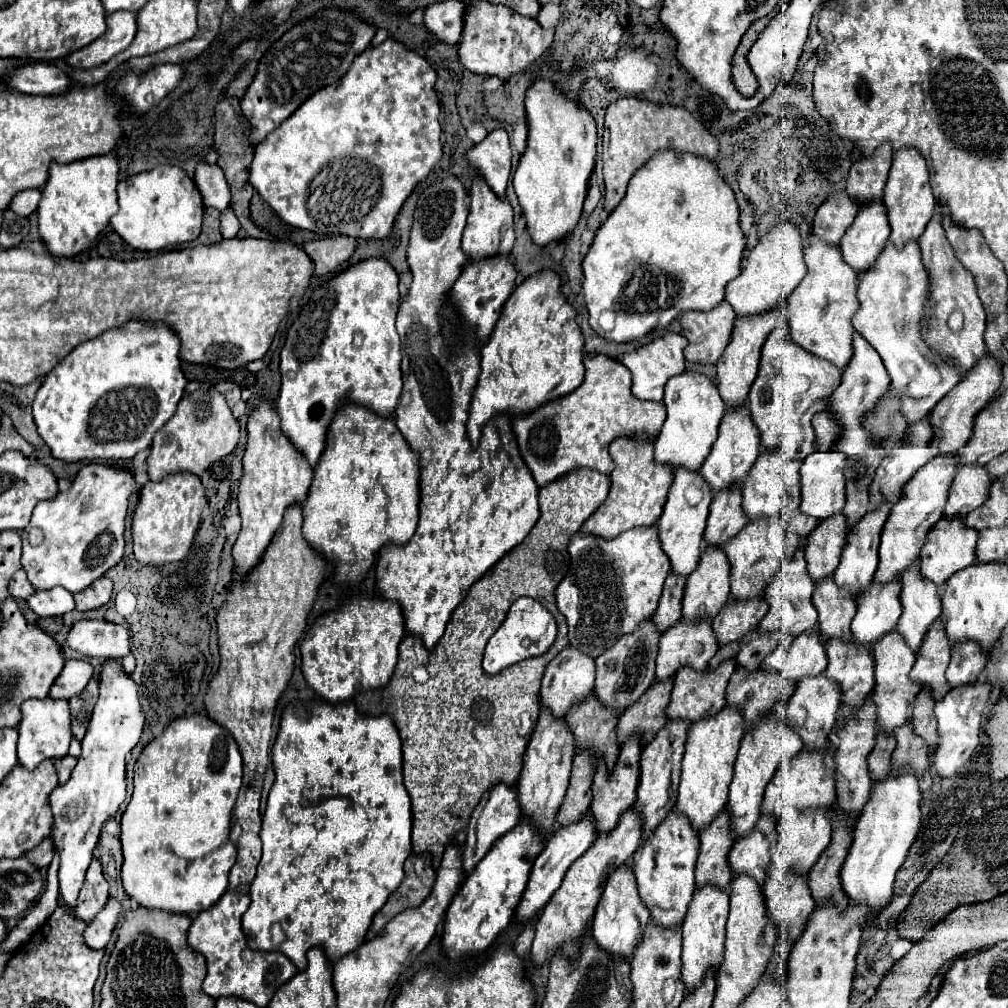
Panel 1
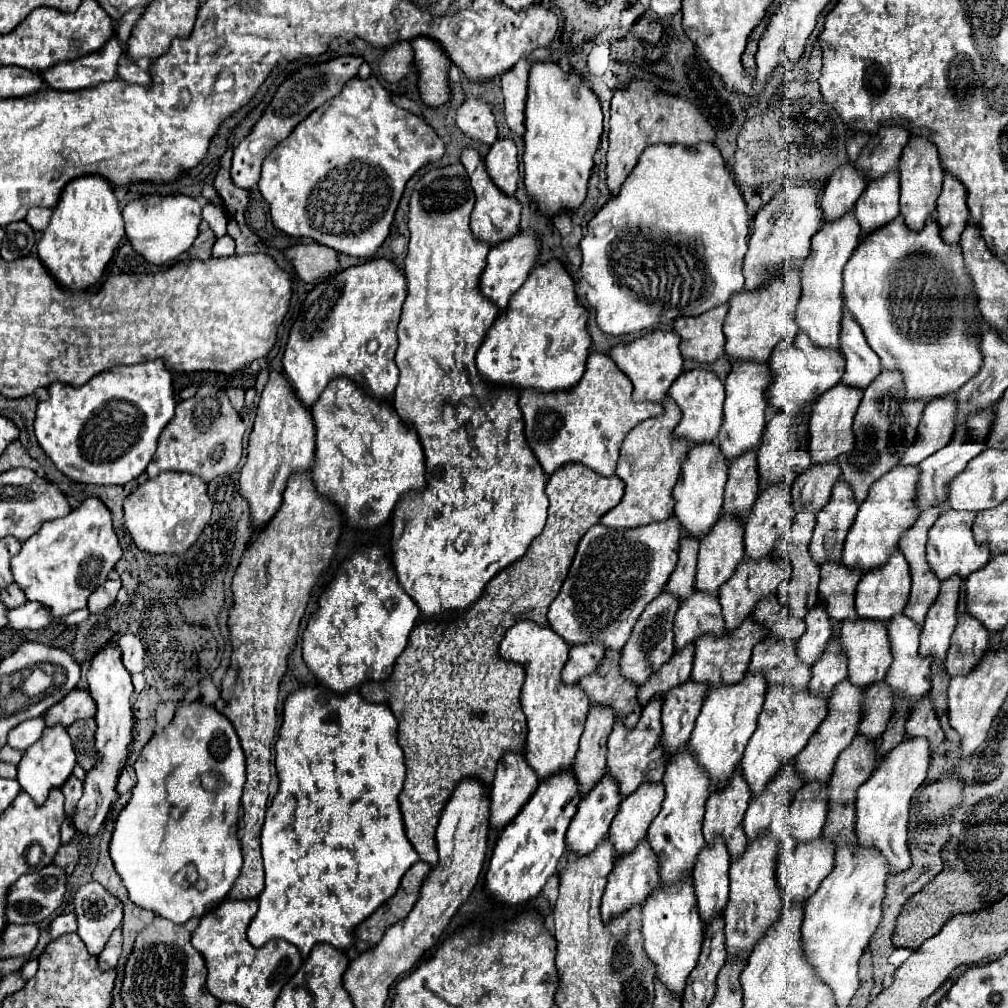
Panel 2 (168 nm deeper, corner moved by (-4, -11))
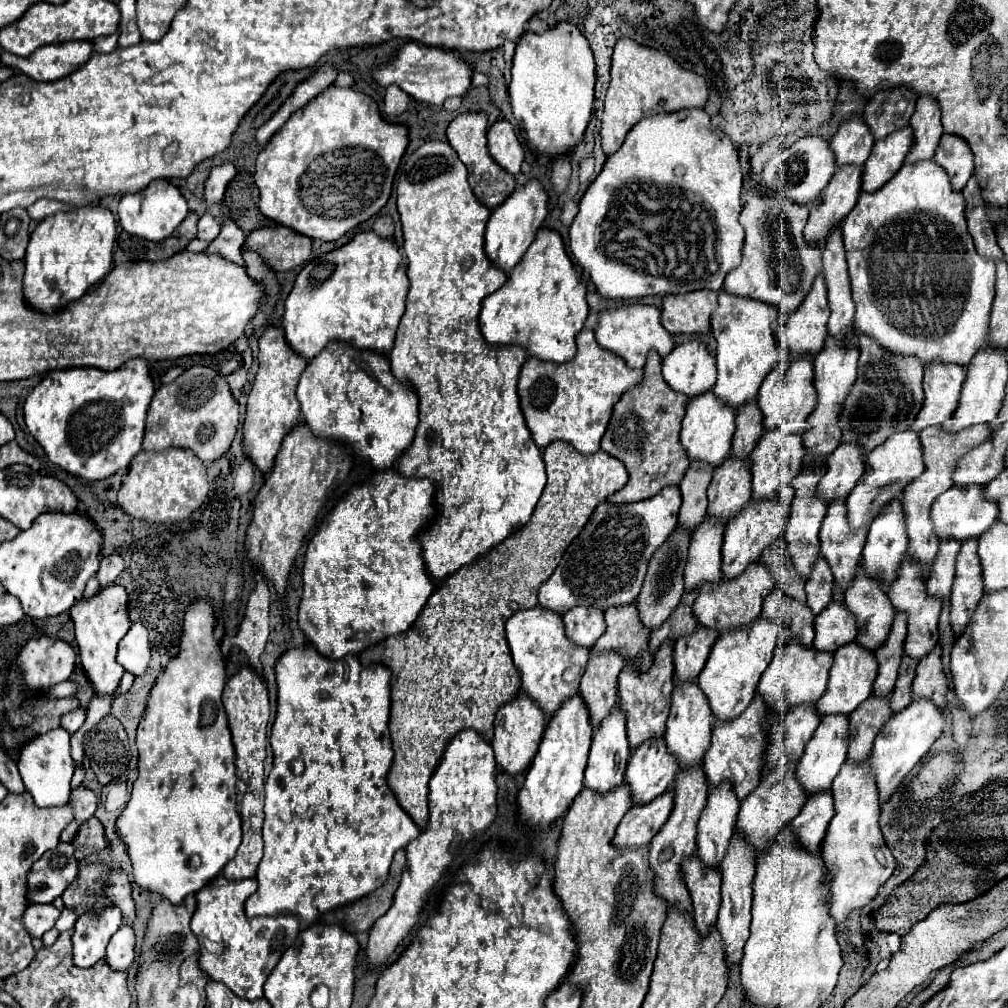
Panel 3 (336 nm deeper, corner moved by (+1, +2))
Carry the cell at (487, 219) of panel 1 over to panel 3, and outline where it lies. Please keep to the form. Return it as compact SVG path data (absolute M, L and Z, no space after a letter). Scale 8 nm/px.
M484 113L458 115L448 125L448 143L454 147L460 161L468 167L468 183L470 183L476 199L482 205L486 205L488 209L496 209L514 193L516 183L514 183L514 177L508 171L504 171L498 163L494 163L494 159L490 157L488 147L486 147L486 127L488 127L488 121L486 121Z

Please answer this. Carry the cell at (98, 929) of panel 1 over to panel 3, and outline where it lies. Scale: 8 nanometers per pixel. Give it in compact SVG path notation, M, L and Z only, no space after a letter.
M120 925L106 947L106 963L118 971L126 971L134 961L134 931L130 925Z

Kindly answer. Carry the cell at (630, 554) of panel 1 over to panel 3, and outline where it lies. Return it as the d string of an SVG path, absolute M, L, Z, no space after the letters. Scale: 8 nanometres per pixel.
M666 487L658 495L638 503L600 503L580 535L566 549L552 577L540 587L540 605L560 615L578 605L594 605L604 611L618 605L632 605L640 595L650 557L676 529L678 509L678 487Z

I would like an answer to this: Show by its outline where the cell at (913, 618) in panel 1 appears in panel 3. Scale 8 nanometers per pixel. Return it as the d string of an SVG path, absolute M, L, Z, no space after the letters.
M940 425L928 427L928 429L924 429L920 433L920 441L922 441L922 449L924 449L926 473L906 487L904 497L902 497L902 509L904 509L904 523L906 523L906 533L908 533L908 555L920 567L922 579L928 577L930 565L934 563L934 557L938 553L938 537L934 535L934 529L932 529L932 523L930 523L930 505L934 503L934 499L938 495L942 495L946 489L952 487L952 473L956 469L958 459L964 453L968 453L972 447L986 441L988 435L990 435L988 425L974 425L974 427L970 427L970 429L966 429L966 431L958 433L958 435L944 433Z

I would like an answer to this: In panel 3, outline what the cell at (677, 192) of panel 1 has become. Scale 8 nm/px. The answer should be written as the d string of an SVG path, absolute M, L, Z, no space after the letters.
M690 109L690 111L668 113L668 115L654 115L654 117L642 119L630 129L624 145L606 159L602 173L586 189L580 201L580 211L570 225L570 251L574 253L574 259L578 261L578 265L590 275L596 287L596 293L606 299L620 299L624 303L632 303L634 299L642 299L642 297L678 295L678 293L690 293L694 289L720 291L726 273L730 273L742 263L744 229L738 223L738 215L742 211L740 197L742 197L742 169L738 163L738 151L734 149L732 141L722 131L716 131L712 127L712 121L706 111Z

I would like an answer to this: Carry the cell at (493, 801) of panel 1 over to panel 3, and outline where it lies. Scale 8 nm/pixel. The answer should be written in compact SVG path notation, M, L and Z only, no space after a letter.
M522 691L518 693L518 697L510 703L506 703L498 713L496 713L496 721L494 721L494 739L492 739L492 749L494 749L494 757L496 757L496 765L508 773L508 775L520 775L524 773L536 751L538 745L542 741L544 735L544 713L538 705L534 705L532 699L528 699Z

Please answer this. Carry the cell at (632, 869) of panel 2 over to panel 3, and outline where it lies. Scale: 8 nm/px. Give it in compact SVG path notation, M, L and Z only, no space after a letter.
M662 793L648 805L632 807L620 821L612 845L616 849L638 849L648 847L654 835L668 821L674 805L674 793Z

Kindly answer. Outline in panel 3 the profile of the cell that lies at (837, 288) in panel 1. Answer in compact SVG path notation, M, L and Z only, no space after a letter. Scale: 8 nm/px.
M844 167L834 173L828 187L810 205L810 217L804 229L804 239L816 249L824 249L830 233L838 229L844 217L858 203L862 185L860 167Z

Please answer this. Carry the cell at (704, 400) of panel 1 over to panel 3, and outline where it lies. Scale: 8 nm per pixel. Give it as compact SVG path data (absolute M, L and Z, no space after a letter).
M688 341L672 349L662 361L664 381L688 399L698 397L714 387L716 359L708 353L708 347L700 341Z

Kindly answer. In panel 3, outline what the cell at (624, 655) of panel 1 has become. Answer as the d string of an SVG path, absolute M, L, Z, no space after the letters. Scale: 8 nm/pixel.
M676 527L676 531L668 537L668 541L662 545L662 549L658 549L654 553L654 557L648 565L648 573L646 573L646 579L644 579L642 593L636 599L640 621L644 623L648 633L652 633L654 629L658 629L658 625L668 621L670 613L674 611L674 605L678 605L680 597L684 595L682 571L684 571L686 557L688 557L688 545L690 545L690 535L686 531L682 531L680 527Z

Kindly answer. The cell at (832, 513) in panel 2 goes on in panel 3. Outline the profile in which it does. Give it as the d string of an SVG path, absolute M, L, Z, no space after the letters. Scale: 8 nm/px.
M838 445L838 449L826 459L826 469L818 483L818 495L830 503L834 499L846 499L858 483L864 471L864 459L858 445Z

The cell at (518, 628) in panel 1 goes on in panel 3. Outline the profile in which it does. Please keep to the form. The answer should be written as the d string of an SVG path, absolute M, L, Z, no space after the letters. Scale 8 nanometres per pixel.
M540 605L530 611L518 611L506 621L506 639L512 651L512 659L516 669L520 671L522 691L534 699L536 705L544 711L546 723L554 717L554 711L566 697L578 693L582 673L588 665L588 649L576 647L566 639L562 615L542 609Z

